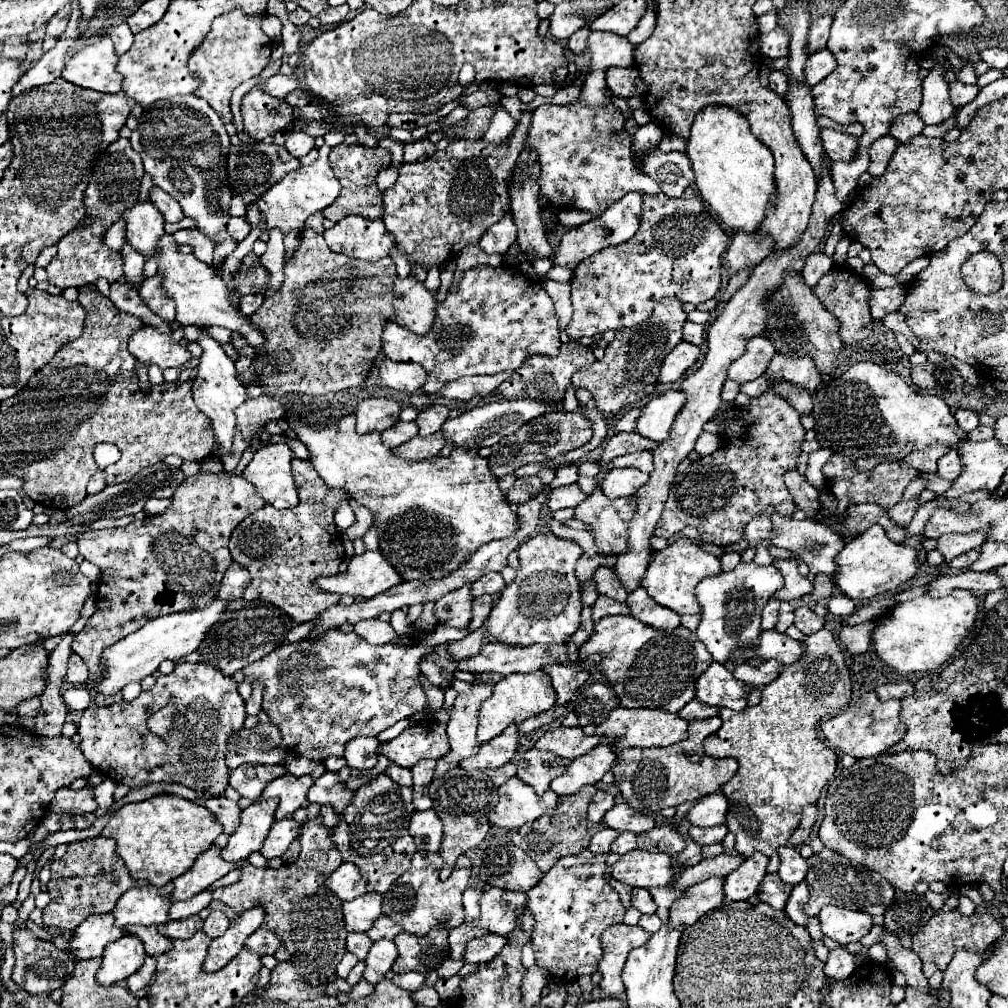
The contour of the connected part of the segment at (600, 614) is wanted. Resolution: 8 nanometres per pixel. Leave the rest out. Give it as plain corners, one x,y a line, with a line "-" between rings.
599,595
593,605
593,621
599,621
607,615
627,615
627,613
629,613
629,607
625,603
619,603
605,595

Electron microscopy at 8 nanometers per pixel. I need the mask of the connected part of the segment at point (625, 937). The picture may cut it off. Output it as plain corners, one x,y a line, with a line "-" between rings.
613,925
609,927
603,937
601,937
601,945
603,945
603,957
599,961
599,973
601,973
601,991
605,991
609,997
615,997
619,993
625,991
623,981
621,981
621,971
627,959
627,953
633,947
643,945
649,939
649,933
639,929
637,925

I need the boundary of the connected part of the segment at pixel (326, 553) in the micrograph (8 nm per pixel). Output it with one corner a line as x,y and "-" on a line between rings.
293,459
291,465
294,481
299,482
299,505
295,509
265,505
255,511
233,529
229,551
233,561
251,573
251,583
247,585
243,599
261,599
283,609
295,623
305,623
339,603
339,595
317,589
315,581
319,577
337,575
339,565
345,559
341,547
343,537
333,523
333,515
349,497
343,489
329,487
315,473
309,460

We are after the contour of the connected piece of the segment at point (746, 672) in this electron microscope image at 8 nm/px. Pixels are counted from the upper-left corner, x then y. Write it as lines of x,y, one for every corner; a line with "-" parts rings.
765,661
761,665
751,665
751,663
737,663
733,669
735,679
743,681
745,685
751,687
761,687
771,683
779,671
783,669
783,665
779,665
779,661

